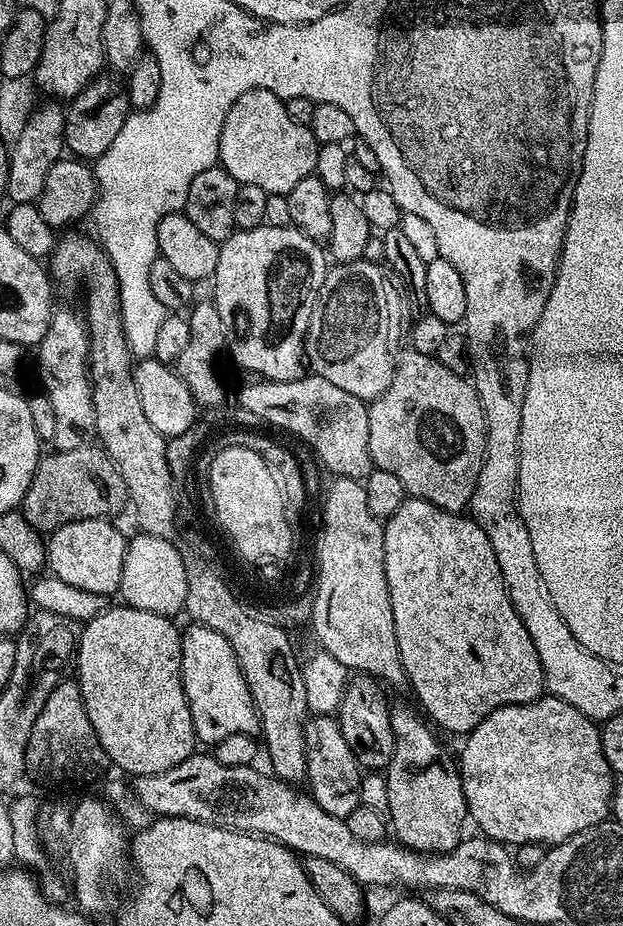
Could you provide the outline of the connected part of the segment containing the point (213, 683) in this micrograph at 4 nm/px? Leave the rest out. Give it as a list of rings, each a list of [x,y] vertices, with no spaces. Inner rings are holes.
[[[195,622],[187,626],[189,628],[185,627],[180,637],[180,677],[184,679],[184,693],[190,706],[197,741],[201,745],[214,746],[230,734],[250,736],[259,733],[260,715],[256,712],[246,678],[238,666],[238,658],[234,658],[234,650],[230,650],[230,642],[226,642],[218,630],[210,630]]]

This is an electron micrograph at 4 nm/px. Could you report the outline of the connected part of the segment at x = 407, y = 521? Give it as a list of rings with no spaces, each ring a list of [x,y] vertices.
[[[408,498],[382,524],[384,530],[384,565],[386,566],[386,582],[390,590],[390,606],[394,610],[394,630],[398,638],[400,661],[404,667],[407,683],[412,683],[416,696],[420,699],[419,707],[424,707],[423,715],[437,729],[445,728],[448,732],[467,734],[475,730],[478,722],[482,722],[494,710],[502,706],[529,704],[545,695],[544,671],[542,662],[538,662],[538,650],[534,650],[534,642],[530,634],[526,634],[526,626],[522,626],[522,618],[514,610],[508,597],[506,586],[502,582],[502,570],[498,570],[498,558],[494,558],[494,546],[490,546],[490,538],[486,538],[486,530],[476,525],[475,520],[464,514],[447,512],[445,508],[434,506],[425,500]]]

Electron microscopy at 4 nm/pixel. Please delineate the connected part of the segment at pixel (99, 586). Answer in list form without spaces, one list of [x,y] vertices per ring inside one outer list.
[[[108,518],[75,520],[54,529],[46,540],[47,571],[62,578],[62,582],[70,582],[70,586],[90,590],[90,594],[102,594],[108,598],[111,597],[111,592],[119,593],[122,562],[128,549],[128,540],[112,524],[115,523]]]

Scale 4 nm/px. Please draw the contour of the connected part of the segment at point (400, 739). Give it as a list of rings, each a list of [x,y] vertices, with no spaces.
[[[396,706],[391,709],[390,725],[393,726],[394,748],[386,767],[386,816],[390,821],[391,835],[404,847],[429,854],[449,852],[460,844],[465,835],[464,820],[466,824],[469,819],[460,769],[453,753],[451,756],[440,745],[439,738],[435,736],[437,733],[430,727],[429,721],[421,718],[417,709],[413,708]]]

